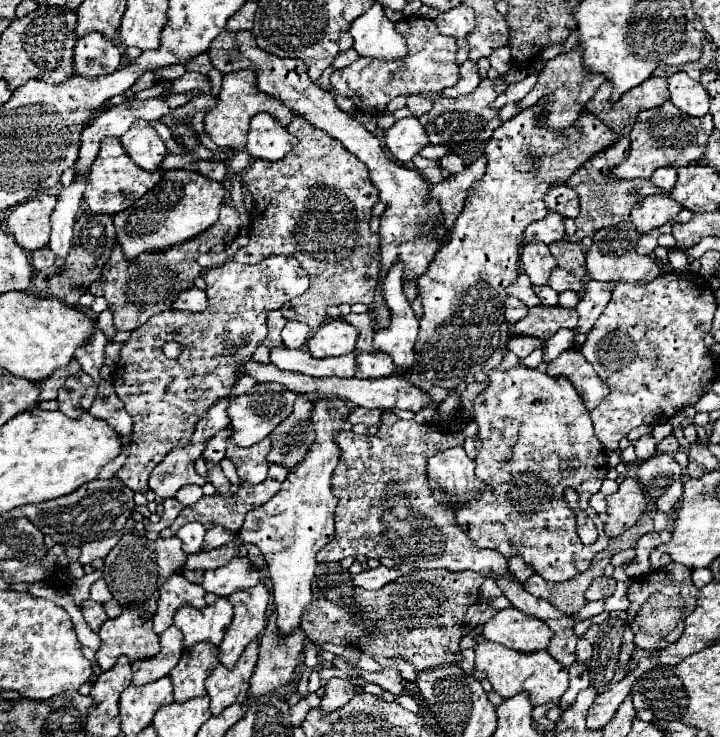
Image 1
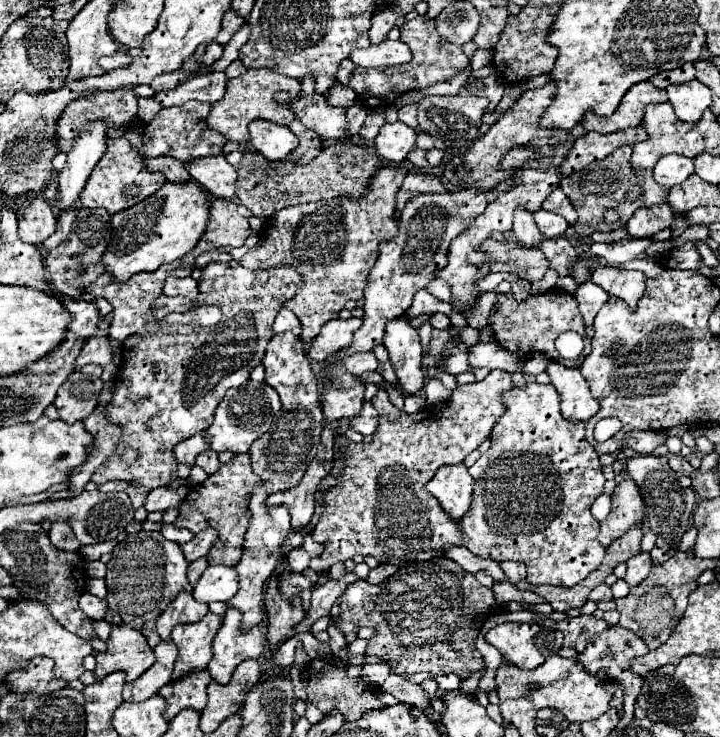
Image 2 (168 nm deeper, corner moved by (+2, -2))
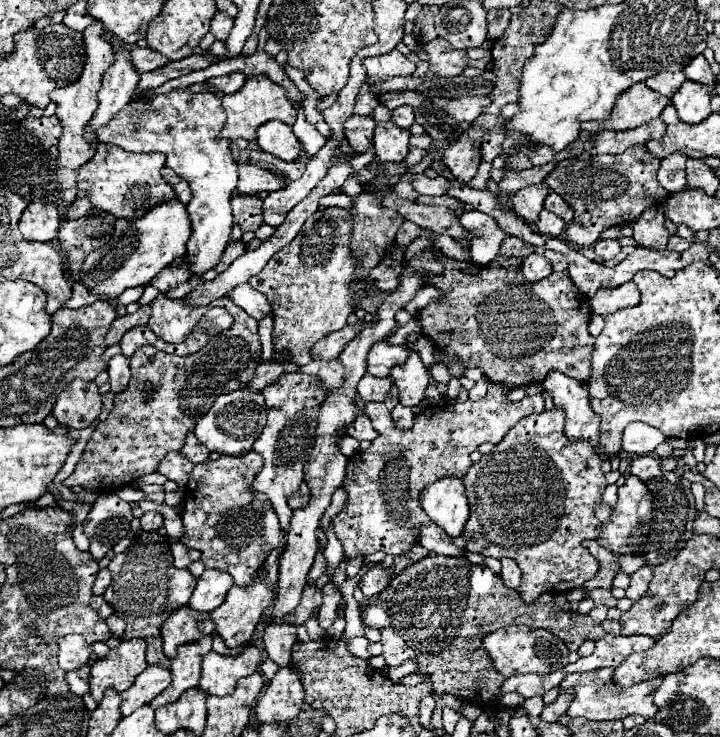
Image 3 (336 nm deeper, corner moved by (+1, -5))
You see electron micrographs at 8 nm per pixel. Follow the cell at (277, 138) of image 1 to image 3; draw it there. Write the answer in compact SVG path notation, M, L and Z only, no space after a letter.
M279 120L265 122L263 126L257 128L257 144L263 152L269 152L285 162L297 160L301 152L301 144L295 138L291 126Z

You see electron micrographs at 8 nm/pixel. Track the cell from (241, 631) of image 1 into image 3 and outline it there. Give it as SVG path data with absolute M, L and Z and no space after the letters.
M253 642L245 644L239 656L223 656L211 650L203 656L199 688L207 694L227 696L235 690L239 678L257 672L257 668L261 666L261 658L261 648Z

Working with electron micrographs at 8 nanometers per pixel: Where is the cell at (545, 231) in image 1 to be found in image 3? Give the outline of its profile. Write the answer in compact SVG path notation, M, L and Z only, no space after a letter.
M543 210L543 212L539 214L539 226L537 226L537 228L539 228L541 234L557 238L557 236L561 236L561 232L565 230L565 222L563 222L559 216L551 214L549 210Z

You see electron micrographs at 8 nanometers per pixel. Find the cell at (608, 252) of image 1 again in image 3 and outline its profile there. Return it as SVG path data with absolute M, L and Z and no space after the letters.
M625 282L617 288L611 286L601 286L597 290L597 294L589 300L591 310L599 316L607 316L619 308L627 308L627 306L637 306L639 304L639 290L635 286L635 282Z

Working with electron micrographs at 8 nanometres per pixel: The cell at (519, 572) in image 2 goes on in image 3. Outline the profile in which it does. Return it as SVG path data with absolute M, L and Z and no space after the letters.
M503 558L501 566L503 566L503 570L501 570L503 584L509 586L509 588L517 588L521 584L521 570L519 570L519 566L513 560L509 560L509 558Z

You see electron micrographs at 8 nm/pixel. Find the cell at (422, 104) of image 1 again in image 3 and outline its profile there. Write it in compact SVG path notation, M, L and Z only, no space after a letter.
M399 106L393 110L393 116L391 116L391 122L397 124L399 128L403 130L409 130L415 122L415 116L413 116L413 108L411 106Z

